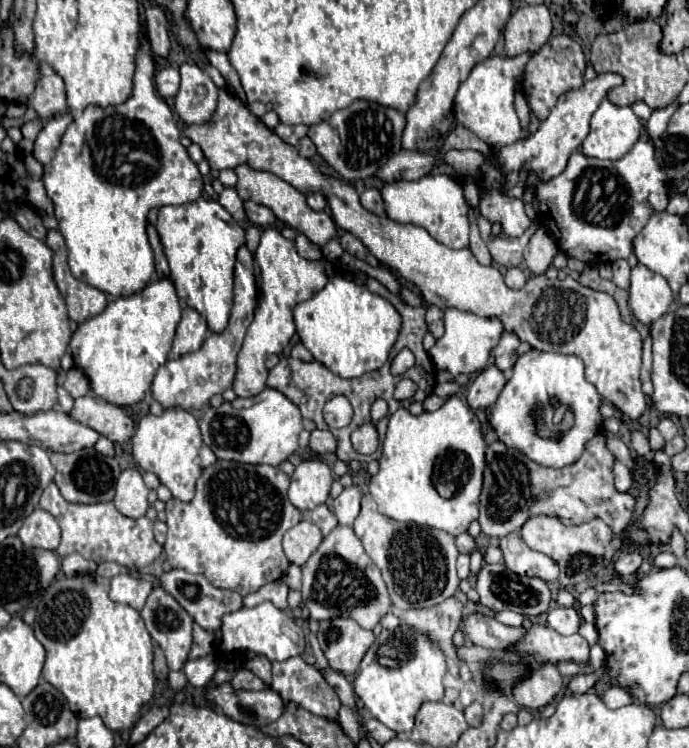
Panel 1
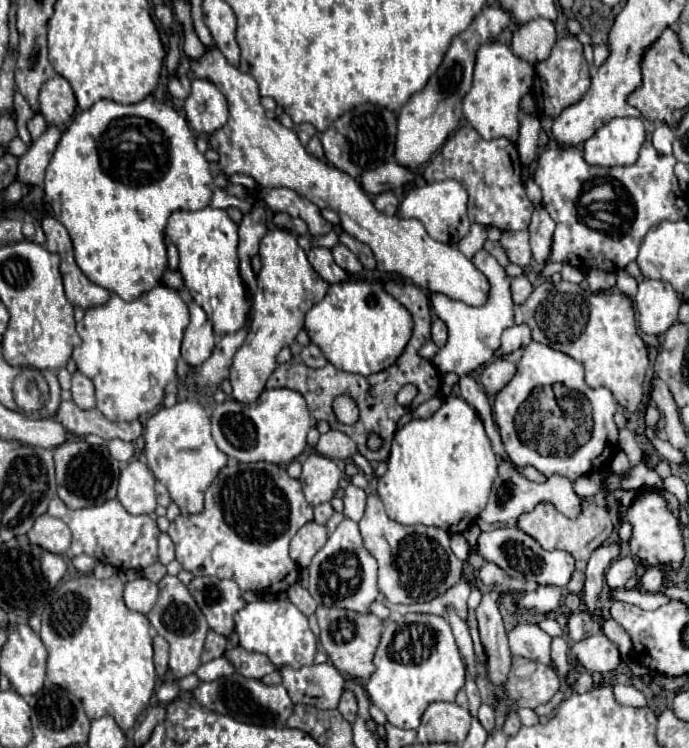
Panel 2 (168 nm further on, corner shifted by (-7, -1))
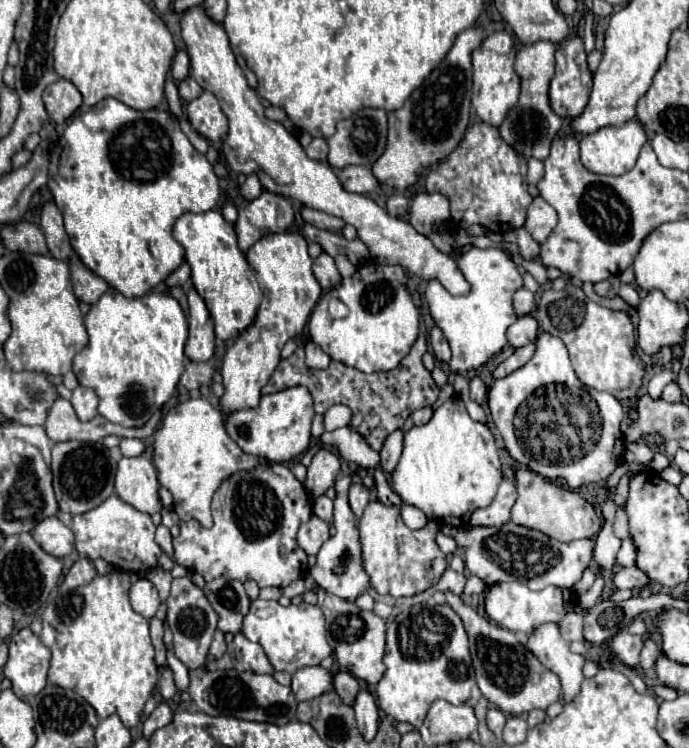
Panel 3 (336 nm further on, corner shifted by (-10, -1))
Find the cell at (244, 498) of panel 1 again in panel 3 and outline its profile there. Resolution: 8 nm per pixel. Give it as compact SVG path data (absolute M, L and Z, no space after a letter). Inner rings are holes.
M262 462L254 470L236 472L226 478L214 494L212 500L212 516L214 526L204 528L196 520L180 524L180 536L174 538L174 552L176 562L190 572L198 572L204 576L206 582L226 576L232 580L256 580L260 588L264 586L278 586L284 588L296 578L302 578L308 572L308 556L296 542L296 532L302 522L312 516L312 502L304 490L304 484L294 478L288 466L276 462Z

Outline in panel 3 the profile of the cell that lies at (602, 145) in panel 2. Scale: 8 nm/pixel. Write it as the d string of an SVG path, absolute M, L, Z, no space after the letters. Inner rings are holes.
M630 120L624 126L608 126L600 128L594 134L586 134L580 138L580 160L586 166L586 170L594 174L606 174L606 176L620 176L634 168L640 148L646 142L646 132L638 120Z

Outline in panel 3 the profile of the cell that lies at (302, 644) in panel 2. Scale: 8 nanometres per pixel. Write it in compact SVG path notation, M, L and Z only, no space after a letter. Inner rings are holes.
M254 600L250 606L248 616L244 618L244 626L242 626L242 634L252 640L258 642L272 668L276 668L276 672L290 672L294 674L296 670L304 668L304 666L316 666L320 664L324 658L328 658L332 654L330 644L326 642L326 626L324 626L324 614L318 606L314 604L290 604L290 606L280 606L274 600Z

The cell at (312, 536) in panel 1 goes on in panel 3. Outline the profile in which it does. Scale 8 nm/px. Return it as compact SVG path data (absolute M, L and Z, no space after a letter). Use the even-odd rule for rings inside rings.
M312 516L306 524L298 530L298 544L306 554L318 554L320 546L330 538L330 526L328 522L320 520L318 516Z

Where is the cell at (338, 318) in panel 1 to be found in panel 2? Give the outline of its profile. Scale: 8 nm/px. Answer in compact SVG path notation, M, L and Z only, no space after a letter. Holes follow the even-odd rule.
M347 280L347 282L333 284L329 288L327 296L307 312L305 330L311 338L311 342L321 348L323 356L335 368L339 368L343 372L351 372L351 374L369 376L369 374L375 374L375 372L381 372L381 370L389 368L399 358L399 354L403 352L405 344L411 338L413 320L411 320L411 314L407 312L407 308L383 290L383 284Z

